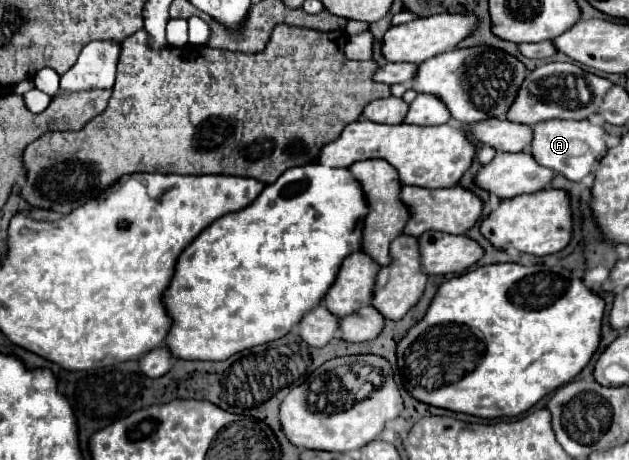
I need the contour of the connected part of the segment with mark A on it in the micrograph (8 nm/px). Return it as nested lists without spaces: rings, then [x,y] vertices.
[[[547,120],[533,126],[529,152],[541,166],[547,166],[555,174],[563,174],[565,178],[579,182],[591,174],[591,166],[607,150],[605,142],[601,140],[603,134],[605,130],[591,124],[589,120]]]

